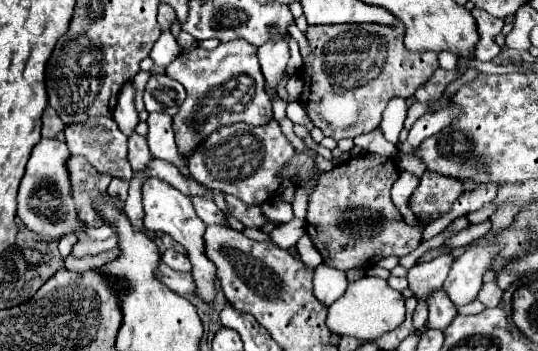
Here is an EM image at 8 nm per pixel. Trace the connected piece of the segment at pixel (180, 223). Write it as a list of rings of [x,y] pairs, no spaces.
[[[152,177],[152,179],[146,179],[146,183],[142,187],[142,205],[144,205],[144,229],[146,231],[164,231],[186,247],[188,259],[192,263],[192,273],[194,273],[194,279],[198,285],[196,295],[202,297],[204,301],[212,301],[216,273],[212,269],[214,265],[210,265],[210,261],[206,261],[206,255],[202,253],[202,233],[204,233],[206,225],[202,221],[198,221],[198,215],[194,213],[194,207],[190,205],[190,201],[186,201],[186,195],[182,195],[170,183]]]

